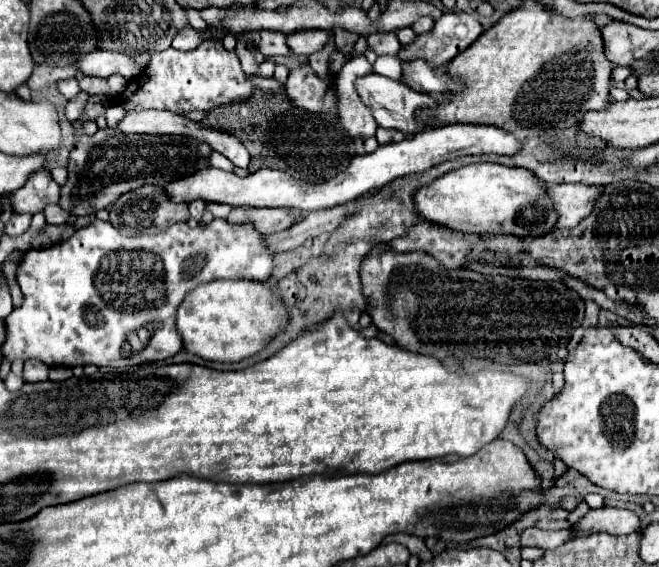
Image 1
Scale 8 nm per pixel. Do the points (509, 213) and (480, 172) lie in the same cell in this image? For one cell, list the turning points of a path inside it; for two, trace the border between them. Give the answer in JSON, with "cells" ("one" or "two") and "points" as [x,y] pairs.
{"cells":"one","points":[[489,191]]}

